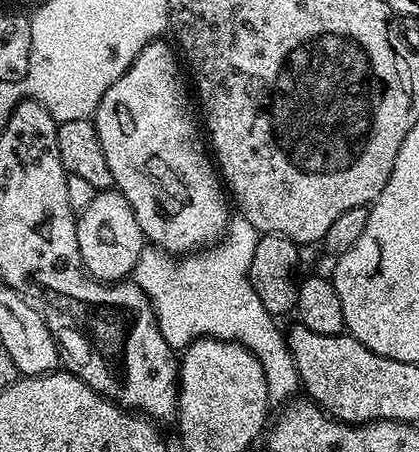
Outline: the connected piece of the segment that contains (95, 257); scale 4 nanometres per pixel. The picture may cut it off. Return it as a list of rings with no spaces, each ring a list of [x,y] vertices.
[[[115,188],[97,192],[96,198],[76,218],[80,264],[89,277],[115,283],[127,278],[140,261],[146,238],[139,229],[135,211]]]

